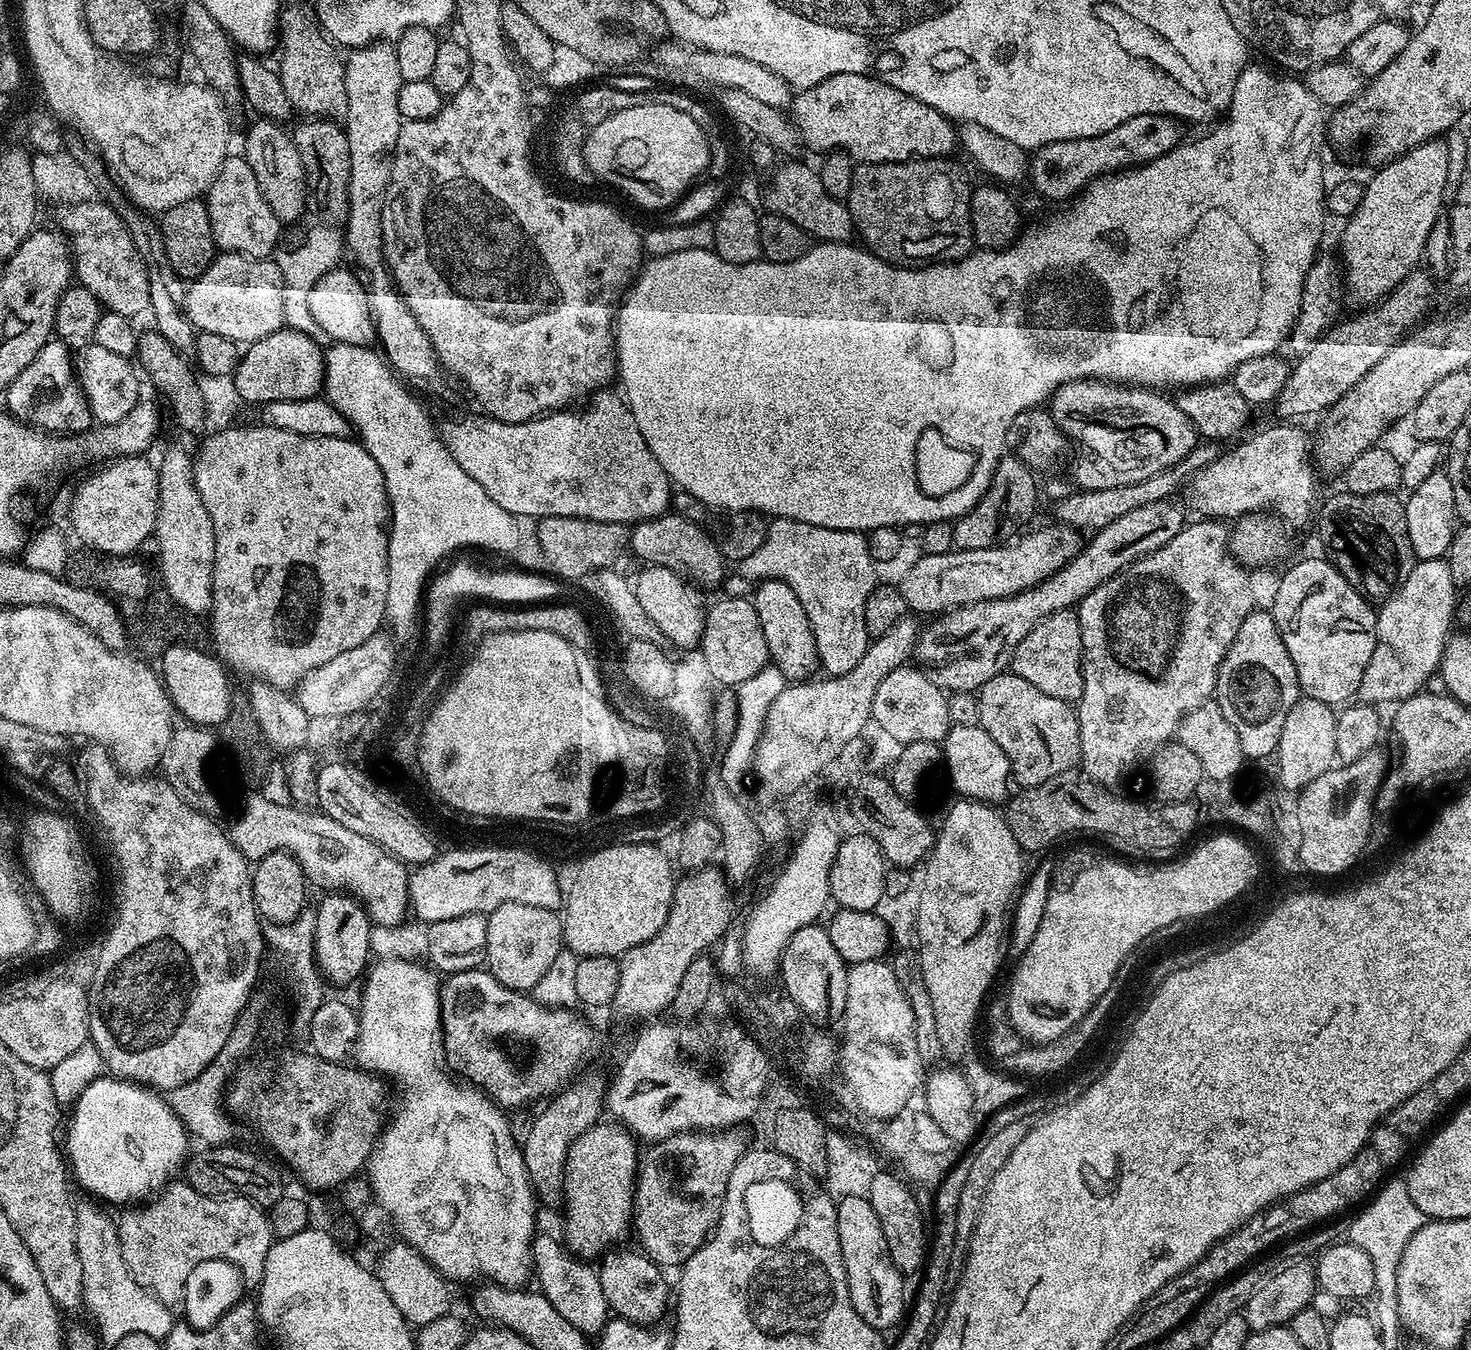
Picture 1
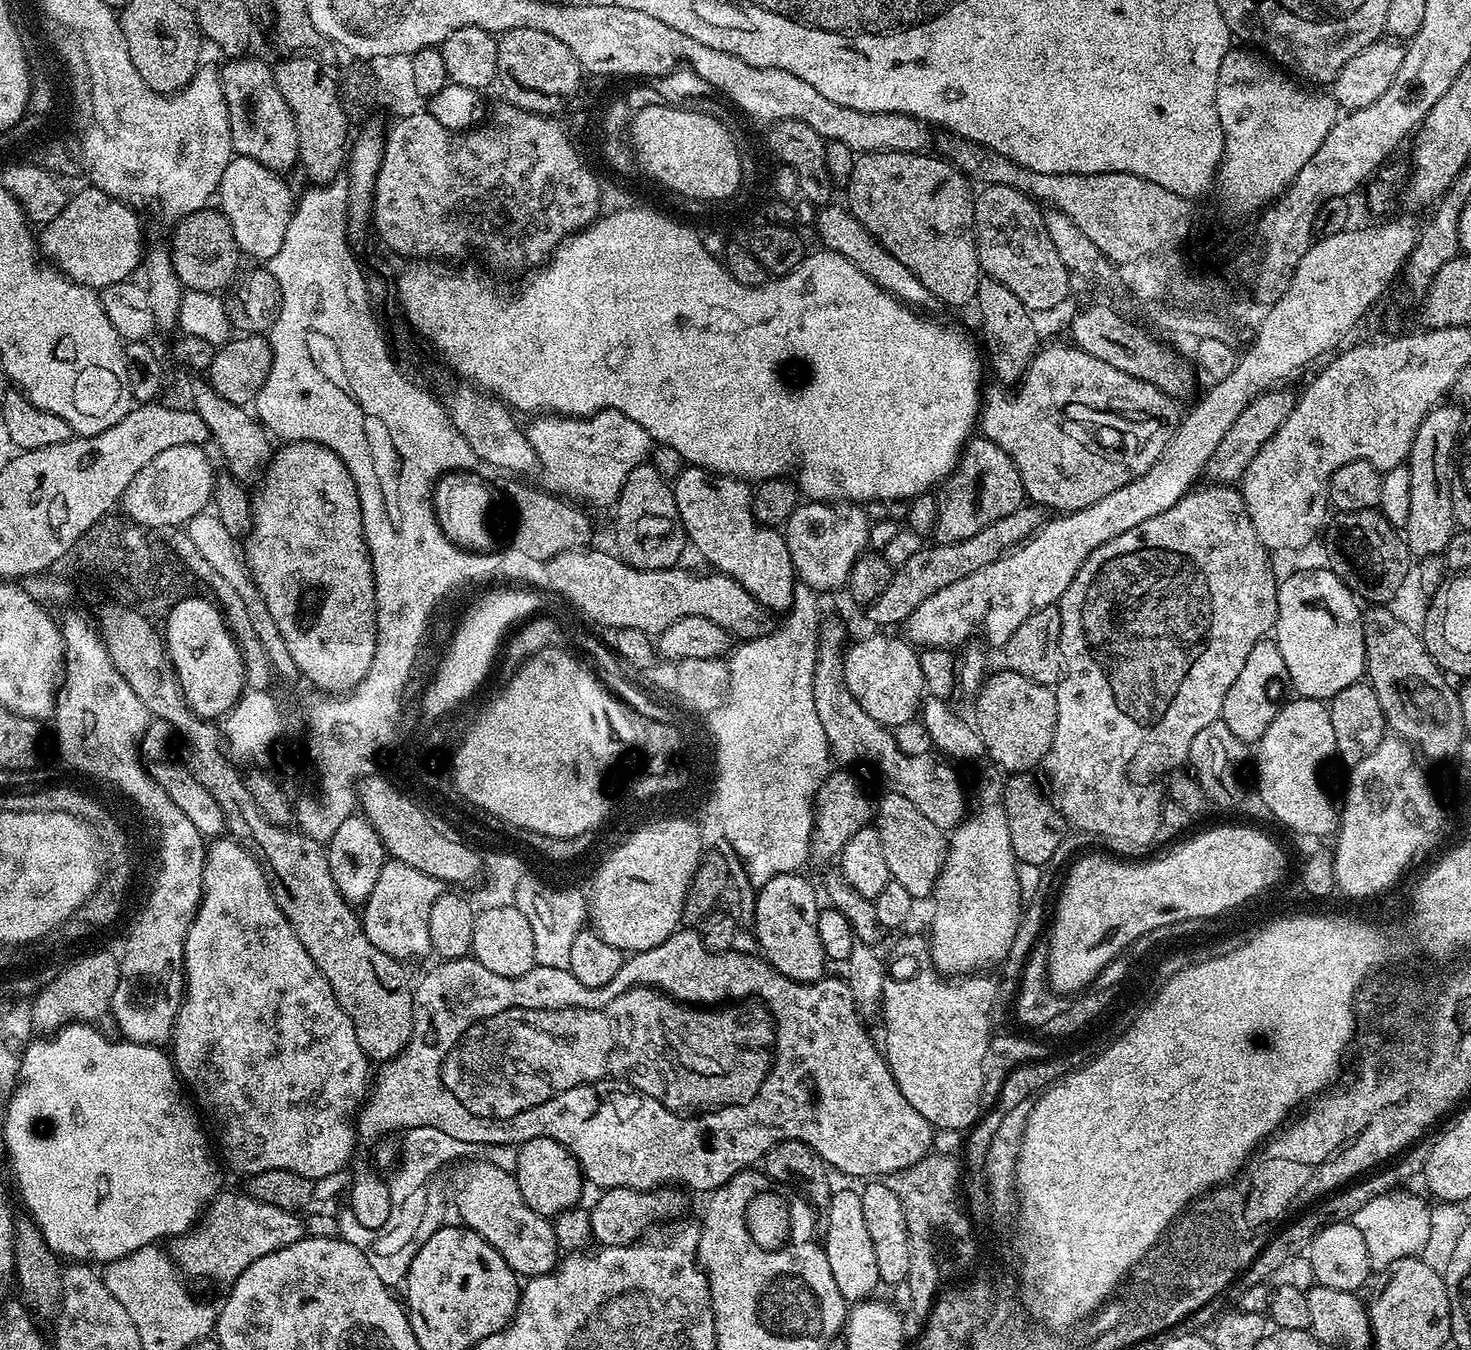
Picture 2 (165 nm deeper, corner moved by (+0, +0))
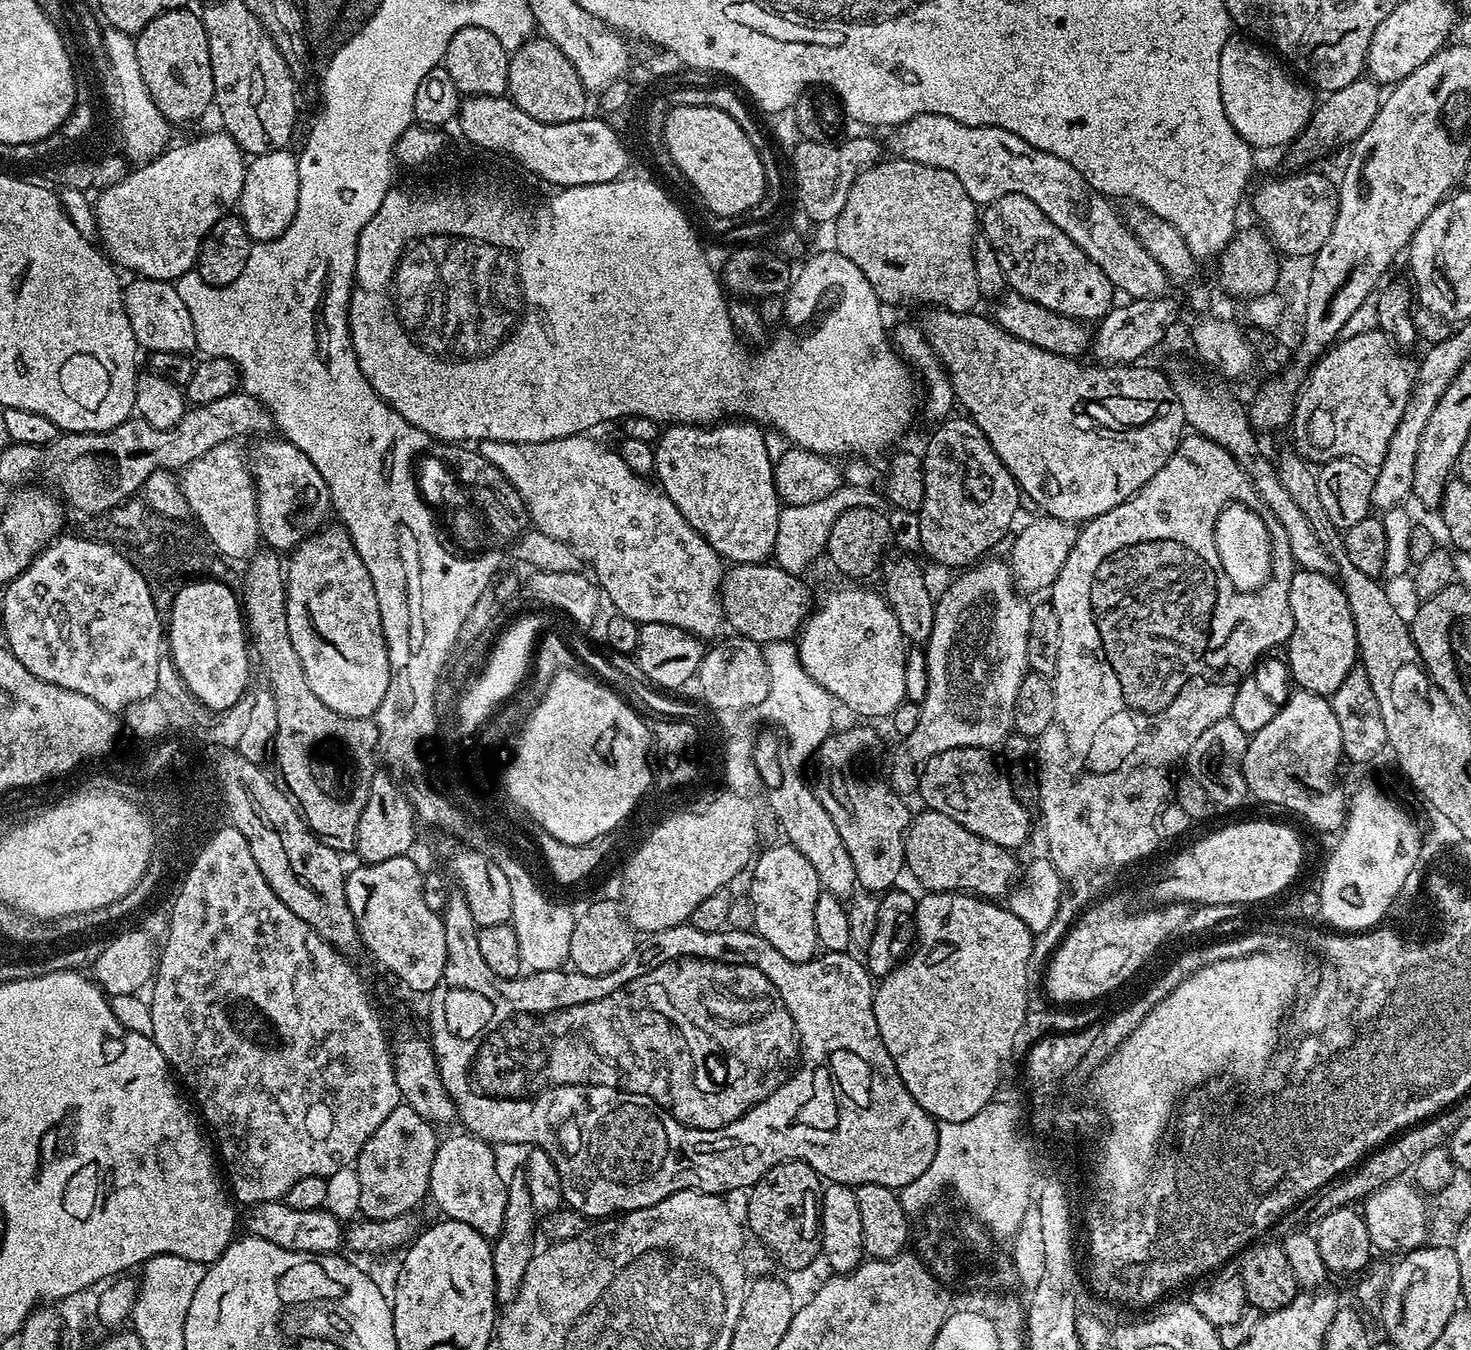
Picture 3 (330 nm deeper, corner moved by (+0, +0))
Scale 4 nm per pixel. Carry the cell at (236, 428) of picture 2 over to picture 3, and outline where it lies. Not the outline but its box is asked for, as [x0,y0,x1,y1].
[247,438,333,554]

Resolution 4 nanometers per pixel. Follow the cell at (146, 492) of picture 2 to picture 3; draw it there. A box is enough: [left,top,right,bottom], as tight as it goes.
[179,442,261,562]

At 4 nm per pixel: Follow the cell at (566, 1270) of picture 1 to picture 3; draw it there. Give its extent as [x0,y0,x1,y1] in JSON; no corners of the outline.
[429,1132,508,1240]

